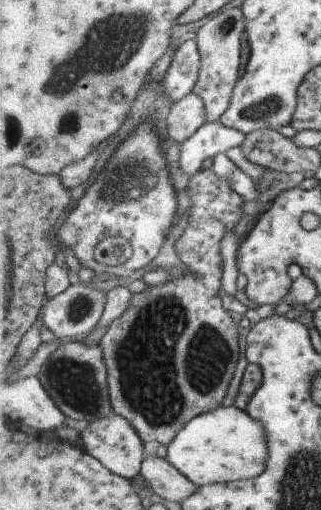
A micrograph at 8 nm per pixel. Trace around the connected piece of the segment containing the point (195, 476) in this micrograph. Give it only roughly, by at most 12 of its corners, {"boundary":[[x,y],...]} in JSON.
{"boundary":[[236,405],[191,420],[169,461],[199,487],[254,480],[265,424]]}

